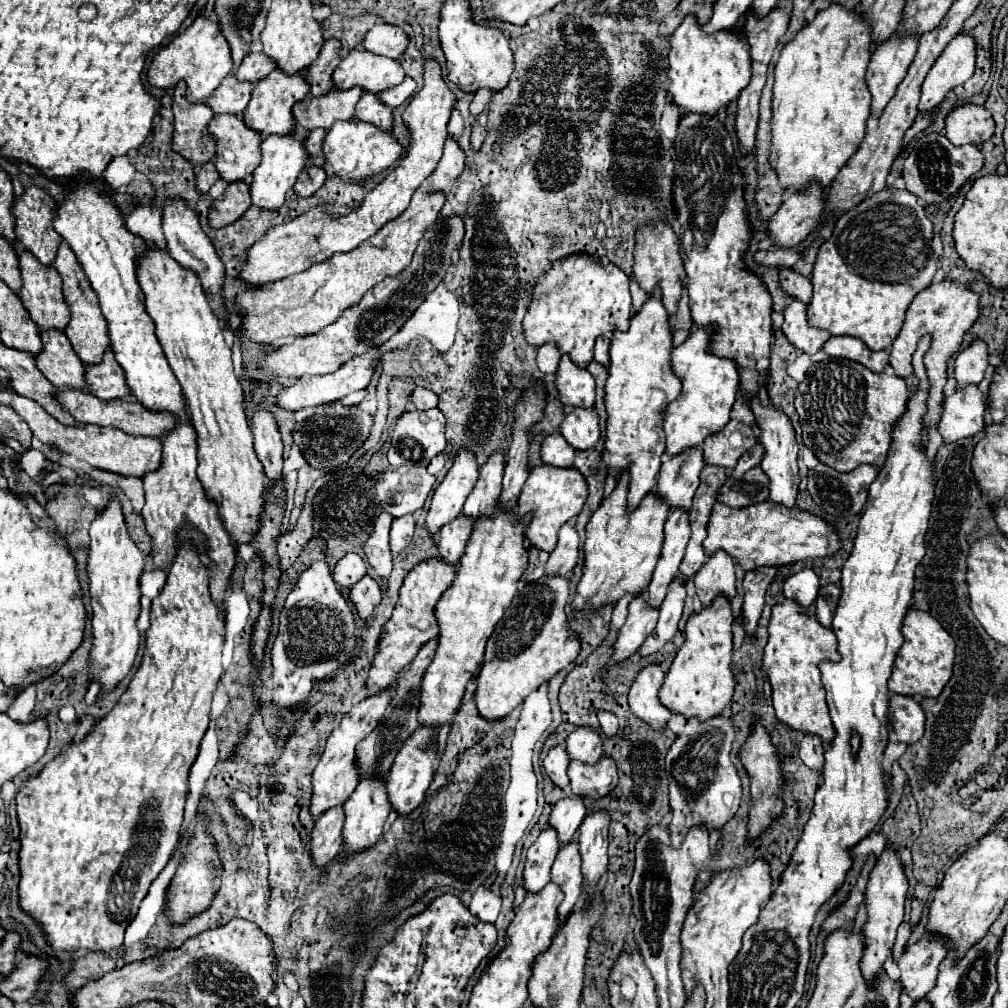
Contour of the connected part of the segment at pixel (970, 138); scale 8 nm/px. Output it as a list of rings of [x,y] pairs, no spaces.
[[[960,105],[946,117],[946,137],[952,145],[982,145],[994,135],[994,119],[986,107]]]

